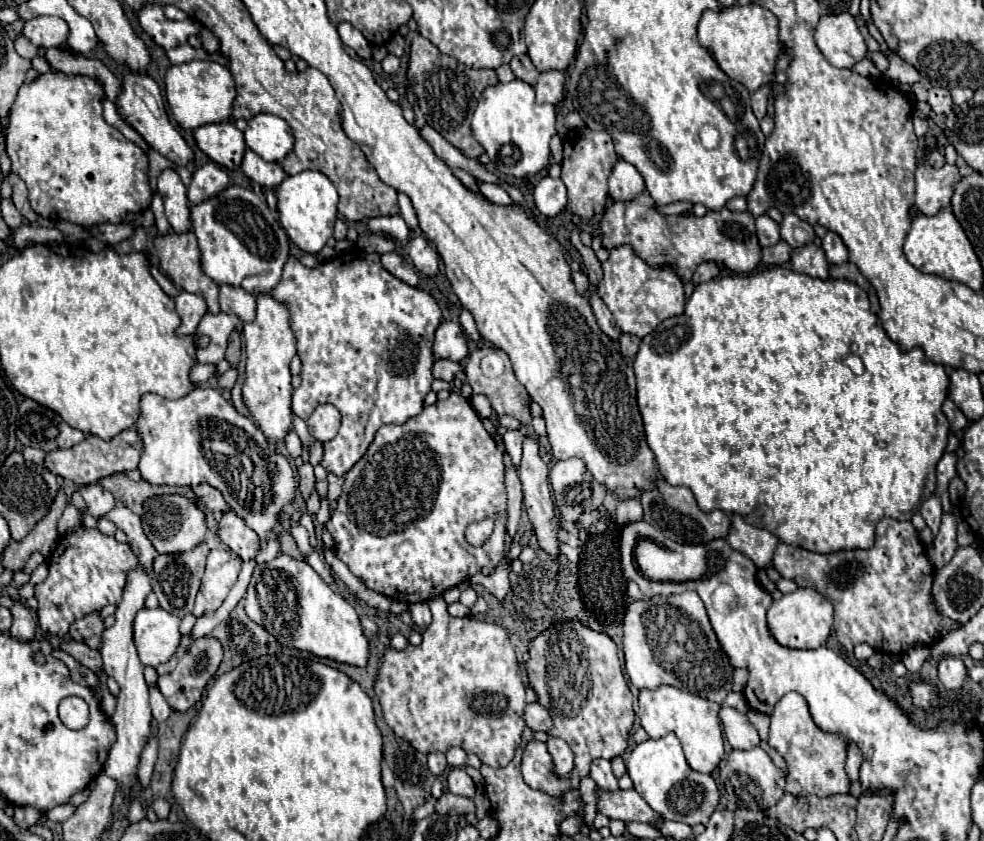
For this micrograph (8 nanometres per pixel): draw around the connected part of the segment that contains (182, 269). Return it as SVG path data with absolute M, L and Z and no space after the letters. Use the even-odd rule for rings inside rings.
M170 232L170 234L162 234L162 236L156 236L154 246L156 246L158 258L160 258L160 266L170 276L170 280L174 282L174 286L176 288L182 288L186 292L204 296L204 300L208 304L208 312L218 314L220 312L220 306L218 306L218 284L212 282L210 278L206 278L206 274L202 274L200 254L198 254L198 242L196 242L194 234L192 232L182 232L182 234Z

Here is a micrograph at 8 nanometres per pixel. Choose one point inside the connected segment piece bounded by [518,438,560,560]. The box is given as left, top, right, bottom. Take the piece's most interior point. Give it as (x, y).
(538, 500)

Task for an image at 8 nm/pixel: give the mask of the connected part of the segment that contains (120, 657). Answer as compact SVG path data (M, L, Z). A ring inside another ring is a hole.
M138 566L136 570L132 570L128 574L128 582L126 582L126 590L122 596L122 602L116 608L116 624L112 628L106 628L102 632L102 646L100 646L100 656L104 662L104 672L112 678L116 678L118 686L120 686L120 694L118 694L118 706L114 716L110 718L114 722L116 728L116 742L110 748L104 772L114 778L122 788L132 786L134 778L136 778L136 770L138 770L138 760L140 760L140 752L146 744L146 738L150 736L150 722L152 722L152 712L150 712L150 704L148 704L148 686L144 682L144 674L142 674L142 664L138 660L138 654L134 650L134 638L132 638L132 620L134 614L138 610L144 608L144 600L150 594L150 580L148 574Z

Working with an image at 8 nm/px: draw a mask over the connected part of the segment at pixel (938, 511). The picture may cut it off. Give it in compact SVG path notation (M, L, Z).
M932 496L932 498L928 498L924 504L922 504L922 508L920 508L920 514L922 514L922 518L926 520L926 524L928 524L928 528L932 530L932 534L936 536L938 534L938 528L940 528L940 522L942 522L942 504L940 504L940 498L938 496Z

